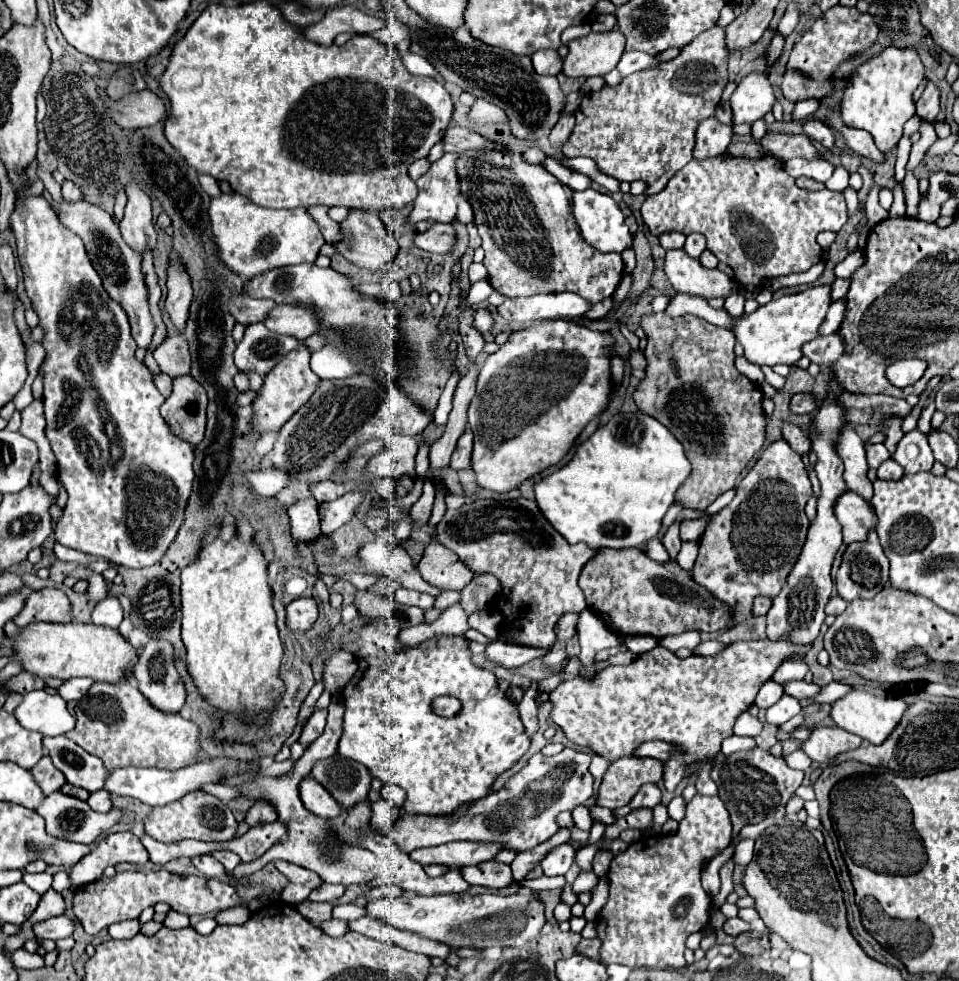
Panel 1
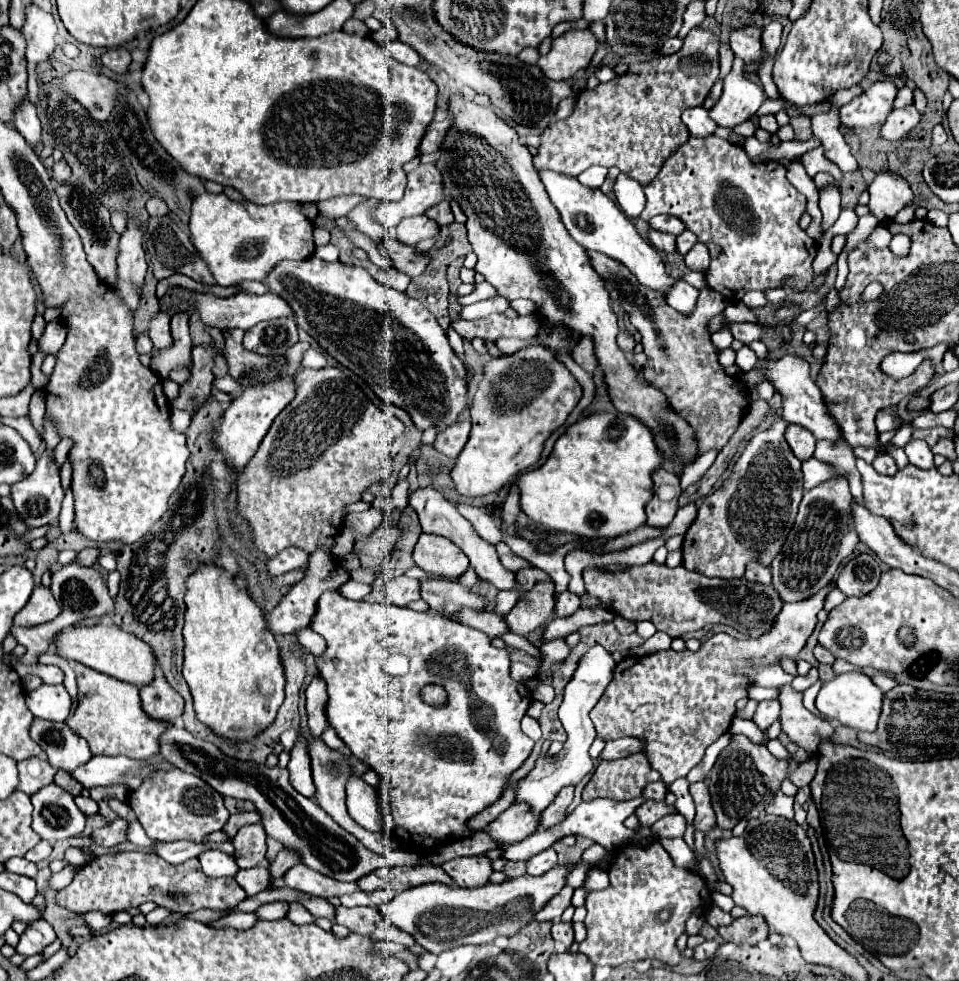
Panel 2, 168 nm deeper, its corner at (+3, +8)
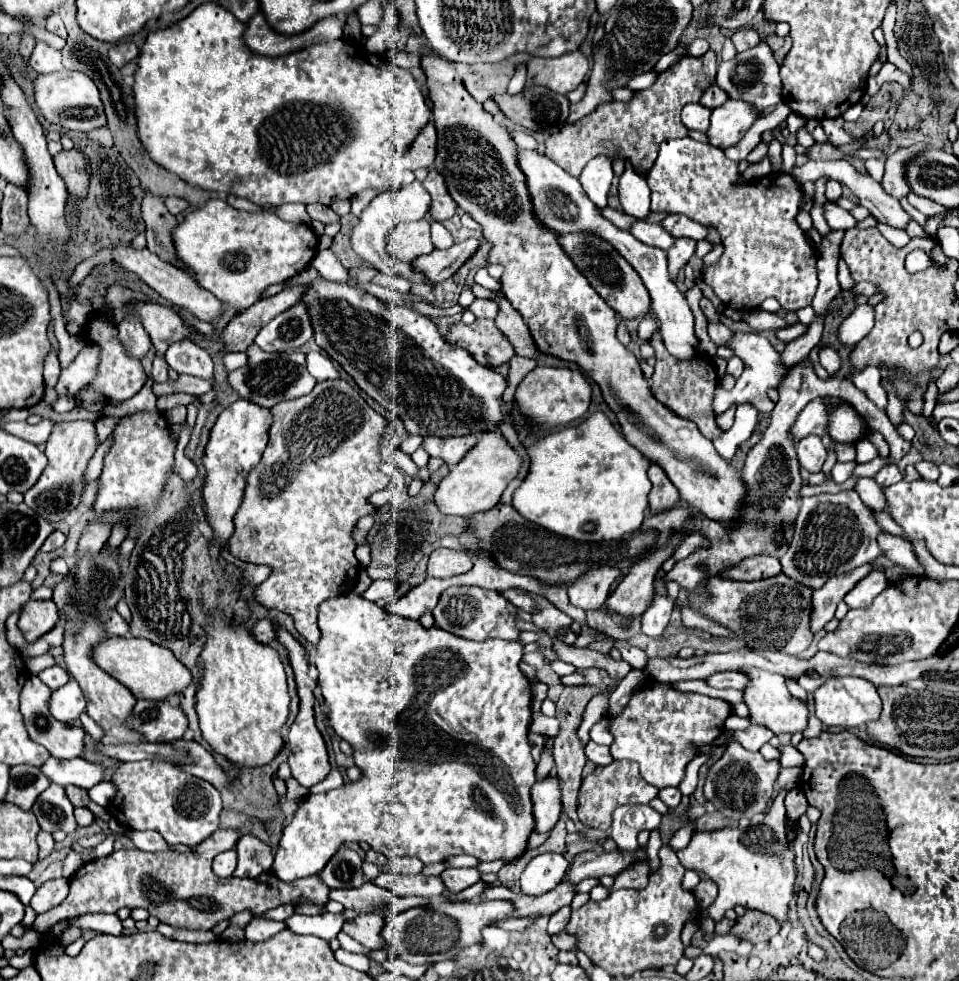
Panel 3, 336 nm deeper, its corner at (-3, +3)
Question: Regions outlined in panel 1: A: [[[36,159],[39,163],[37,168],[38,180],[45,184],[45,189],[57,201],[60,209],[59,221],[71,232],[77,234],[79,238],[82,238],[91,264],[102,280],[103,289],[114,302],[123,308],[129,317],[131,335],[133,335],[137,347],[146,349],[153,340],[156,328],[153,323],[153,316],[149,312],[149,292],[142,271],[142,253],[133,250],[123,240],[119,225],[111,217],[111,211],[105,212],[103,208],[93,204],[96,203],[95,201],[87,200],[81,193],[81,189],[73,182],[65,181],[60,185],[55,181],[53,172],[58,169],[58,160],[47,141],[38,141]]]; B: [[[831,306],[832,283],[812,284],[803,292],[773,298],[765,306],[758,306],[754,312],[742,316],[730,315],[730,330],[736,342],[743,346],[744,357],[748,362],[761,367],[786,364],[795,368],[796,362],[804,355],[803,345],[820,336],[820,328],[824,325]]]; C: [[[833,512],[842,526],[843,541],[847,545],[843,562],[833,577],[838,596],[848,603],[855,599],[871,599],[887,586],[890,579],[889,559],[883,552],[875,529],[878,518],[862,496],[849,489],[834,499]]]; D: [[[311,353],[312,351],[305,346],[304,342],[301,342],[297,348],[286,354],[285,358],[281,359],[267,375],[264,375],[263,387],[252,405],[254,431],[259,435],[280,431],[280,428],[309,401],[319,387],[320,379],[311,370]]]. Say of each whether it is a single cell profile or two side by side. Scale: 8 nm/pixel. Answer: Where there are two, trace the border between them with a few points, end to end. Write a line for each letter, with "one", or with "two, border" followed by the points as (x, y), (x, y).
A: two, border (61, 185), (59, 188), (61, 197), (65, 201), (75, 202), (85, 198)
B: one
C: two, border (874, 528), (872, 527), (866, 533), (864, 539), (851, 541), (848, 545)
D: one

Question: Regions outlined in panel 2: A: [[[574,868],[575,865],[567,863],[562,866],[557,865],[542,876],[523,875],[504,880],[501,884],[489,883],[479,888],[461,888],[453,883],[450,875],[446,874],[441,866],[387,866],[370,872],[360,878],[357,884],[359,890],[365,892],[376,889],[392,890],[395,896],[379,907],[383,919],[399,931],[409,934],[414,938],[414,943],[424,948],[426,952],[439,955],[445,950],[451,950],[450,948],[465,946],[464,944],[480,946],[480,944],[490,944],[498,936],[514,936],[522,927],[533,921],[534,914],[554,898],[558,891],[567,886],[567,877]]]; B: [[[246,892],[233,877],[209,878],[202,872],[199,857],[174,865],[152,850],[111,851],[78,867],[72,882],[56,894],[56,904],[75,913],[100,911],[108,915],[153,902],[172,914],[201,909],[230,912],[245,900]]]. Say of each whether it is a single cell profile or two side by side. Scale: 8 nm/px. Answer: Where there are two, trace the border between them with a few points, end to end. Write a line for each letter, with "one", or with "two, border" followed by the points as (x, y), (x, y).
A: two, border (453, 884), (441, 882), (422, 883), (395, 893)
B: one

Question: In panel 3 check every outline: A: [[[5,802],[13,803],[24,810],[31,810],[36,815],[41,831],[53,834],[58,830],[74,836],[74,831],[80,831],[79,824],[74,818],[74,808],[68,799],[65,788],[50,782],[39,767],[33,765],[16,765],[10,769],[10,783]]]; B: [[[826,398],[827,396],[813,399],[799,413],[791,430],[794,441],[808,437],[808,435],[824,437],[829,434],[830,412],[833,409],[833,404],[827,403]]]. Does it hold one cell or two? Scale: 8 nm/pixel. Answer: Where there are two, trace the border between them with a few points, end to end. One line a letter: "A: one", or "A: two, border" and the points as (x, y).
A: two, border (51, 784), (34, 800), (30, 807), (31, 809)
B: one

